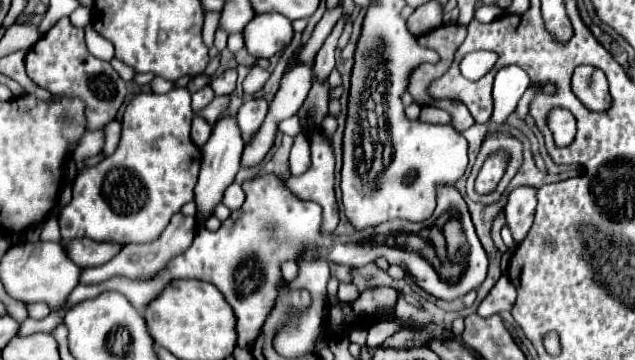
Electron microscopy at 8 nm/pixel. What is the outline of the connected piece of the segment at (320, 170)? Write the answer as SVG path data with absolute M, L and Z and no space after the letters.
M310 131L312 143L312 167L300 175L286 179L286 185L302 199L310 199L322 205L324 233L332 233L340 221L340 211L334 193L334 151L328 139L320 131Z

